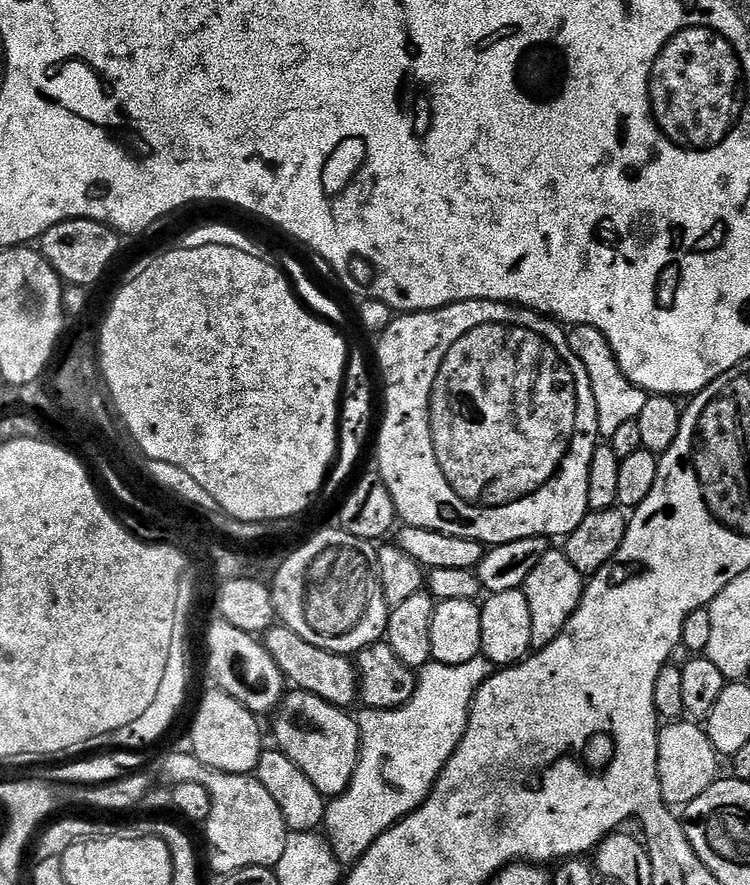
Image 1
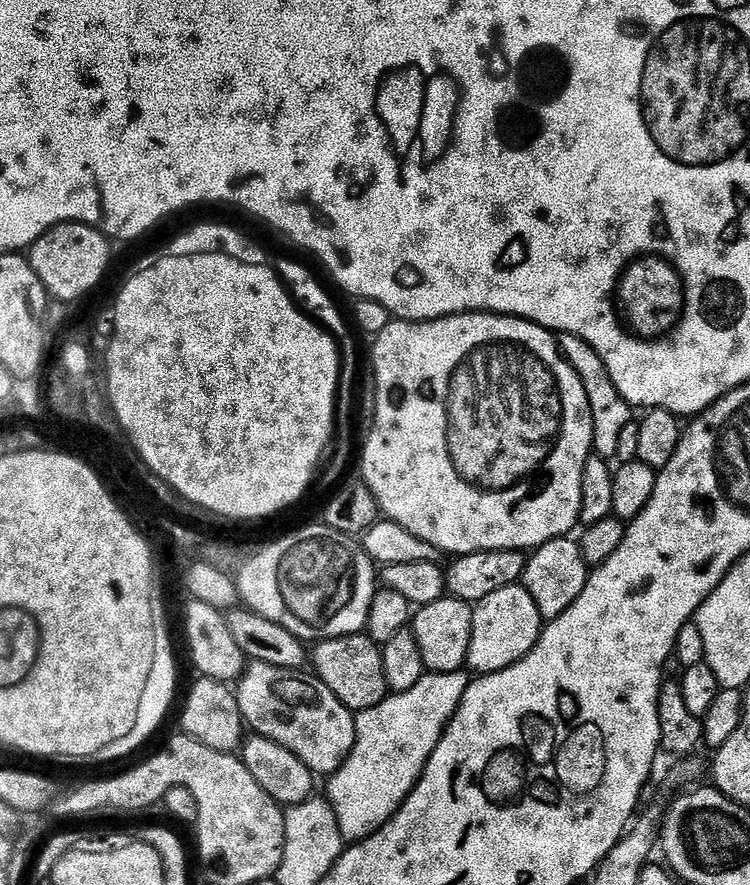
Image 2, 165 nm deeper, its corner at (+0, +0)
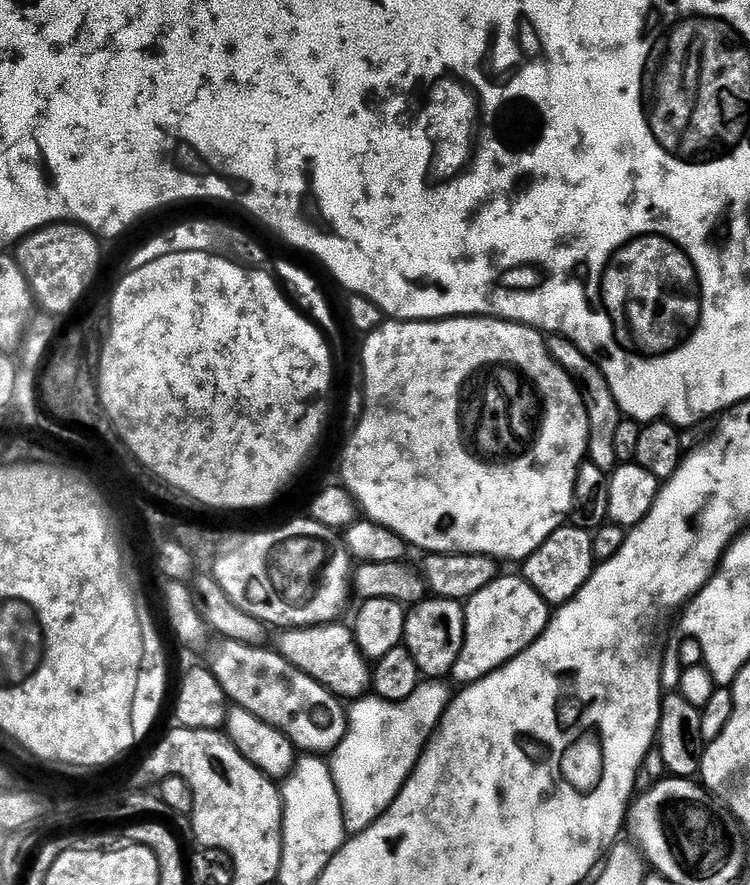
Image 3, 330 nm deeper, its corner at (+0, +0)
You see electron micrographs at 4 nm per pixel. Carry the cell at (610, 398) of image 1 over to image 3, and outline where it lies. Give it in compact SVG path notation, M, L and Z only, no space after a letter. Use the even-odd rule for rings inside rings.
M552 336L548 340L548 349L552 357L564 367L566 374L570 374L570 378L576 383L582 402L586 406L586 418L590 426L587 459L604 472L611 473L618 464L614 454L614 438L622 419L622 413L610 390L610 382L606 382L606 378L596 362L586 354L582 354L582 350L578 350L578 346L574 346L574 342L570 342L564 336Z

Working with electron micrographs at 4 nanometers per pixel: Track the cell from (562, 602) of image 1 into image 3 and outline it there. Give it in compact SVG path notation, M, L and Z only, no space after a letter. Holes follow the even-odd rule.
M561 526L530 554L522 564L524 580L549 604L559 606L572 600L582 586L592 577L594 561L592 558L592 532L586 528Z

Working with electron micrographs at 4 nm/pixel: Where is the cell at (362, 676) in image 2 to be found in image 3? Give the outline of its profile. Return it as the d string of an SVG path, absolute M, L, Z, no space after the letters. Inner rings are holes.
M333 622L331 624L316 624L312 628L286 628L279 633L280 636L274 643L275 651L280 653L290 666L302 670L302 674L310 674L314 682L318 682L326 690L330 690L332 695L344 702L355 702L369 695L372 686L372 668L367 657L362 654L362 650L356 641L356 633L351 627L348 628L344 622Z

